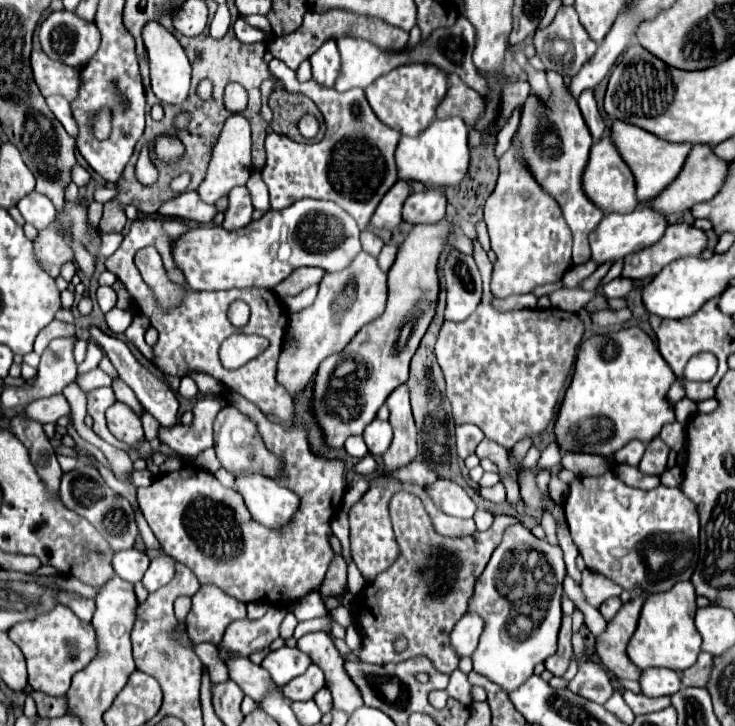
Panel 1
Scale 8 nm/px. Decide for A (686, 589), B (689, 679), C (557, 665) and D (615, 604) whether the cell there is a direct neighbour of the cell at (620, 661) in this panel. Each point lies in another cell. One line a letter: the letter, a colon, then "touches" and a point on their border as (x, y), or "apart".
A: touches (631, 637)
B: apart
C: apart
D: touches (616, 613)

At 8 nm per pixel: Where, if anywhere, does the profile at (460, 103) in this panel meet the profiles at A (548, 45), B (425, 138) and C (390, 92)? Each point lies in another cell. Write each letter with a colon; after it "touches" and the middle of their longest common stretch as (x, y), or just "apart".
A: apart
B: touches (456, 116)
C: touches (443, 96)

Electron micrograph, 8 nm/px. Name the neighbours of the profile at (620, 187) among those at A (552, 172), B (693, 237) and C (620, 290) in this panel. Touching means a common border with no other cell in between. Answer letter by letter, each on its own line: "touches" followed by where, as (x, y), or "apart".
A: touches (581, 183)
B: apart
C: apart

